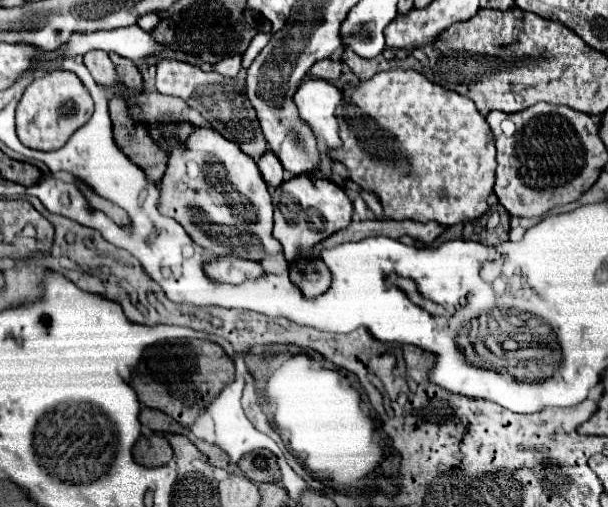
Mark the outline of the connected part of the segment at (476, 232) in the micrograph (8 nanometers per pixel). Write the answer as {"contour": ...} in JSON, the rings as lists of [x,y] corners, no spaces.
{"contour":[[[495,205],[481,219],[465,225],[463,241],[477,241],[491,247],[509,241],[509,215],[505,209],[499,209],[499,205]]]}

